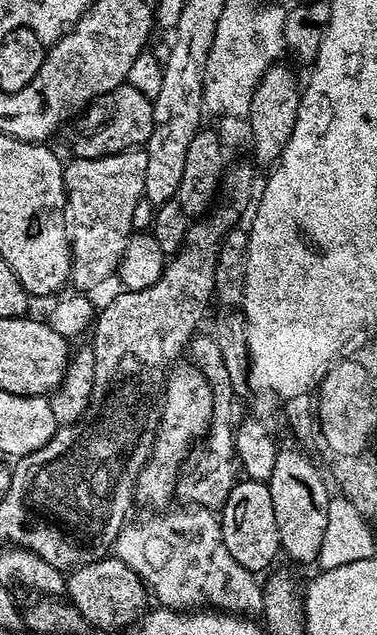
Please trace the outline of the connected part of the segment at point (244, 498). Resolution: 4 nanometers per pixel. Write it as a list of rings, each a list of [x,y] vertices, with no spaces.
[[[238,480],[220,509],[220,521],[224,548],[228,548],[236,564],[255,572],[269,571],[275,565],[274,557],[279,557],[280,547],[276,512],[272,509],[272,492],[267,483]]]

